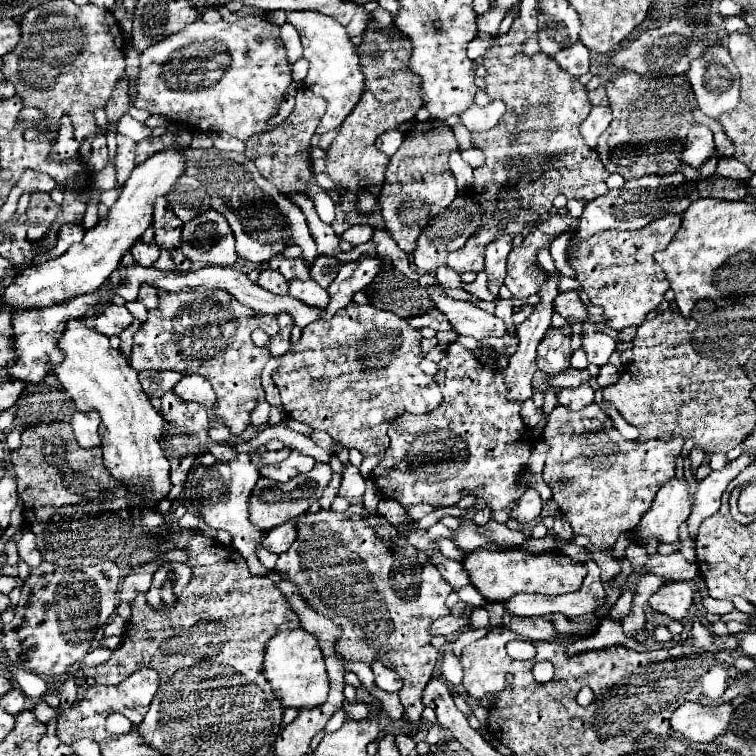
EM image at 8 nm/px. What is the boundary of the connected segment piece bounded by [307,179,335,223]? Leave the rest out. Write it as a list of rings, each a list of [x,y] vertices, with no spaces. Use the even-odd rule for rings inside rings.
[[[315,179],[307,189],[313,195],[313,203],[315,203],[315,209],[317,209],[319,217],[321,217],[321,221],[333,223],[333,219],[335,219],[335,203],[331,201],[331,197],[327,193],[319,193],[319,185],[317,185]]]

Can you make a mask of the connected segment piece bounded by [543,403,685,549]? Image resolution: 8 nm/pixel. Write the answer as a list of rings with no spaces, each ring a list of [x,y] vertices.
[[[595,403],[591,405],[591,415],[579,415],[565,407],[555,407],[547,417],[543,437],[549,437],[549,453],[543,473],[549,473],[547,485],[553,489],[553,499],[571,523],[575,535],[591,537],[589,541],[597,549],[611,549],[621,533],[631,531],[639,523],[641,515],[657,495],[657,489],[675,475],[675,457],[685,445],[683,437],[669,441],[653,439],[642,444],[636,440],[627,441],[615,429],[609,415],[605,415]]]

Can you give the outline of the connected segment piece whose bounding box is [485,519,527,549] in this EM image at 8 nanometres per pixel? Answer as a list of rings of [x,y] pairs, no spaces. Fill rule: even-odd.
[[[493,519],[485,527],[491,533],[491,541],[499,549],[505,549],[505,547],[521,547],[527,541],[527,537],[521,531],[511,531],[507,525],[501,525],[501,523],[493,521]]]

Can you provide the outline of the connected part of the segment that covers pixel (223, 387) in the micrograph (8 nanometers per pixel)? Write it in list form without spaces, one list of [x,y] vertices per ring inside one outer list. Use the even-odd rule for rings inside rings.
[[[205,287],[181,293],[159,291],[159,299],[159,307],[149,311],[149,319],[133,337],[129,365],[135,371],[169,369],[205,375],[217,395],[217,419],[221,419],[233,435],[241,435],[251,425],[251,411],[265,399],[259,377],[271,357],[269,347],[257,347],[251,341],[251,333],[263,329],[267,335],[275,335],[279,331],[277,317],[257,313],[241,305],[233,295]],[[223,317],[225,323],[219,323]]]

